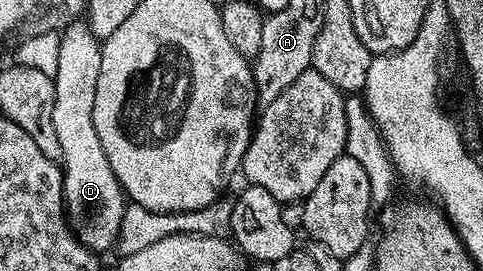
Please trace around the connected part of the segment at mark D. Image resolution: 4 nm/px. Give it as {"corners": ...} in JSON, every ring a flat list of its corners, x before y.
{"corners":[[79,18,60,32,60,59,54,78,52,126,60,138,62,158,62,199,67,221,79,242,95,254,103,254,118,243,120,222,128,197,116,178,100,146,96,126,92,122,92,102,96,102,96,78,100,78,102,46,90,25]]}

